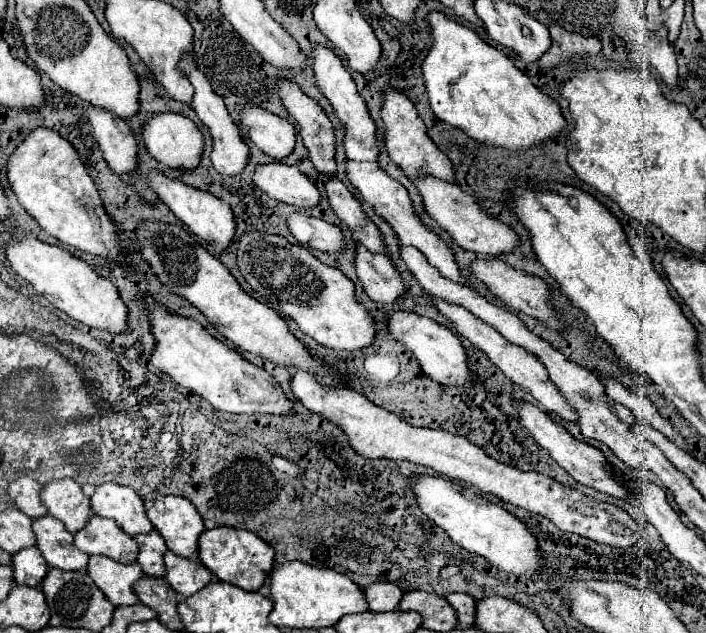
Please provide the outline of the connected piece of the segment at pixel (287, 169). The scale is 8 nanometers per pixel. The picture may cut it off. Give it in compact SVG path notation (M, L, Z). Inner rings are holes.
M272 162L258 166L254 172L254 184L278 202L286 202L298 208L312 208L320 202L318 188L296 166Z

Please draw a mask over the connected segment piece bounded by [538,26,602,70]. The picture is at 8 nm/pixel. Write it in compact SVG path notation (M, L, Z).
M550 26L550 36L552 48L542 56L542 60L538 60L540 68L544 70L552 70L564 62L570 62L576 54L598 54L602 48L598 38L584 38L558 26Z

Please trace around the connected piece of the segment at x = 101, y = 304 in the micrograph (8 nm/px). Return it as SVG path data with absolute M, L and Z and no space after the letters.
M26 234L20 242L8 244L6 256L18 276L28 280L38 294L46 296L52 306L66 312L76 322L106 330L114 336L128 332L128 308L122 302L118 288L108 278L98 276L86 262L70 256L58 246L40 242L32 234Z

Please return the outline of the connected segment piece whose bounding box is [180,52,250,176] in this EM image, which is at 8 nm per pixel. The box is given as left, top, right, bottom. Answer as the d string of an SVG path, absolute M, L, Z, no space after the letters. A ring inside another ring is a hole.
M192 52L182 58L180 68L182 68L182 72L186 72L188 80L192 82L192 86L194 86L194 90L196 90L196 92L194 92L194 100L192 100L192 110L198 114L198 118L208 126L208 130L210 130L210 134L212 134L214 150L212 150L210 158L214 158L212 162L216 162L216 166L214 166L216 172L222 174L222 176L238 176L238 174L242 174L244 168L246 168L246 164L248 164L248 160L250 160L250 150L248 150L248 146L244 144L244 138L242 138L242 132L240 132L240 128L238 128L238 124L236 124L236 122L230 118L230 114L226 112L224 100L212 90L212 86L210 86L210 82L206 80L206 76L204 76L202 72L198 72L198 68L196 68L196 58L194 58Z

